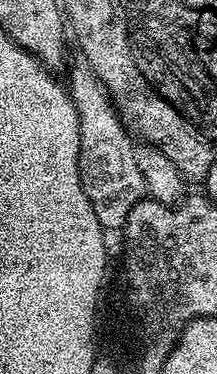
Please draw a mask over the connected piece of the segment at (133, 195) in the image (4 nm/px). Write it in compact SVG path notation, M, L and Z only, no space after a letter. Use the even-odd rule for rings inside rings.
M78 50L72 51L67 58L68 66L67 89L72 102L76 104L80 122L80 182L102 229L120 229L124 225L125 216L130 214L130 209L142 201L146 193L137 154L122 126L122 119L95 76L87 56Z

